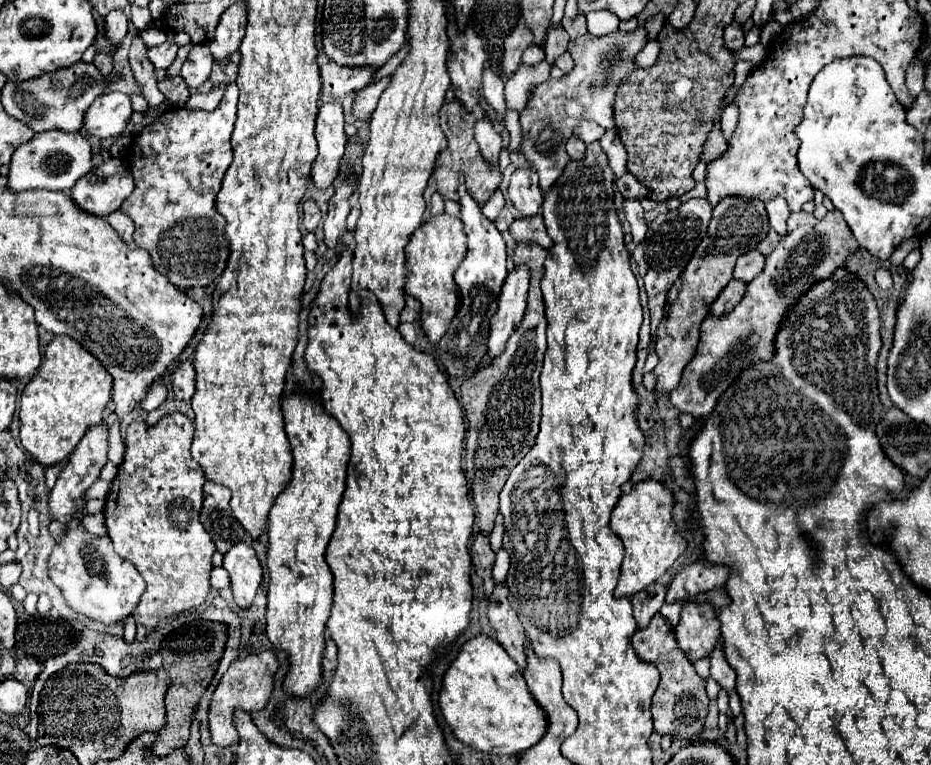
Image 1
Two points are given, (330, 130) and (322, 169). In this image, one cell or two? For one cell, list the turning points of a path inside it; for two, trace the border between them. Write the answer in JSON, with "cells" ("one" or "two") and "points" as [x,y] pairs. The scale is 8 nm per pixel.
{"cells":"one","points":[[328,148]]}

